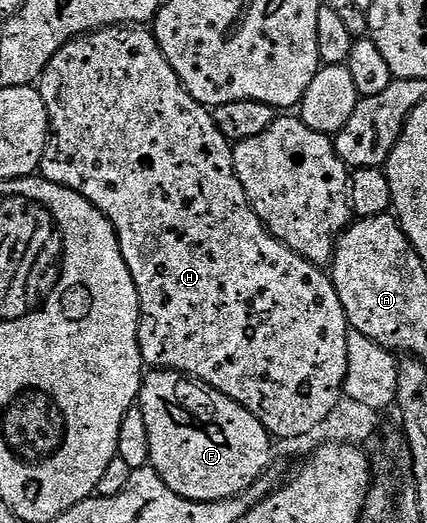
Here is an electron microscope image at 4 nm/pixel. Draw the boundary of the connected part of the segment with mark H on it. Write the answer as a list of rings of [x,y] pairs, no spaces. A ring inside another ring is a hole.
[[[117,26],[99,28],[86,36],[71,40],[62,50],[50,58],[46,70],[40,75],[38,91],[48,111],[48,145],[44,148],[39,175],[58,186],[66,186],[82,198],[86,198],[112,223],[122,250],[122,258],[134,278],[134,286],[140,299],[140,325],[138,326],[138,346],[145,365],[152,370],[183,372],[202,384],[209,384],[214,390],[226,394],[238,402],[262,426],[269,436],[282,442],[286,438],[306,435],[331,411],[335,410],[344,396],[344,383],[347,374],[347,336],[350,325],[342,310],[338,290],[332,285],[331,275],[321,265],[312,264],[287,248],[280,240],[275,240],[265,228],[264,223],[254,214],[238,182],[234,162],[233,145],[224,137],[222,130],[214,122],[212,112],[199,104],[185,90],[170,62],[162,54],[160,43],[155,35],[144,26]]]

